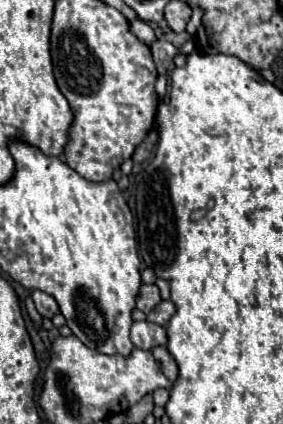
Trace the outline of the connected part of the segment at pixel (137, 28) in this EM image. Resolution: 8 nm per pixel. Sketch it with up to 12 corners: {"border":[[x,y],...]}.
{"border":[[131,22],[133,32],[145,44],[155,42],[155,32],[147,22]]}

